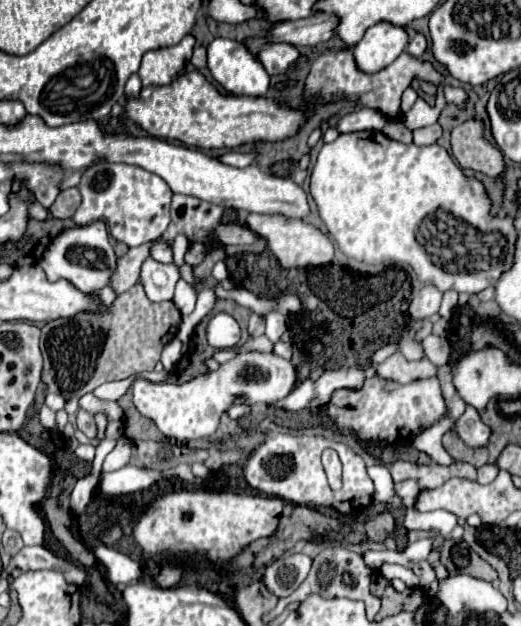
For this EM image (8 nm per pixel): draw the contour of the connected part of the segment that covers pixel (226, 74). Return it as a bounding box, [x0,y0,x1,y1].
[207,38,269,96]

